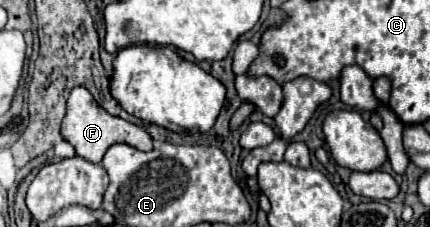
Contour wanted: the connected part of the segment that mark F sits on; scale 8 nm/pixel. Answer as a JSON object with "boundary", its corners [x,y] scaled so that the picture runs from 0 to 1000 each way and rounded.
{"boundary":[[[177,379],[163,405],[158,493],[144,529],[144,599],[149,599],[149,617],[158,617],[177,652],[177,678],[191,687],[205,714],[233,714],[237,687],[247,678],[247,661],[270,626],[302,634],[302,643],[312,643],[321,661],[335,661],[335,670],[358,652],[353,599],[340,581],[340,564],[316,555],[298,529],[284,529],[279,511],[251,502],[237,467],[228,467],[228,449],[214,432],[214,414],[195,379]]]}

